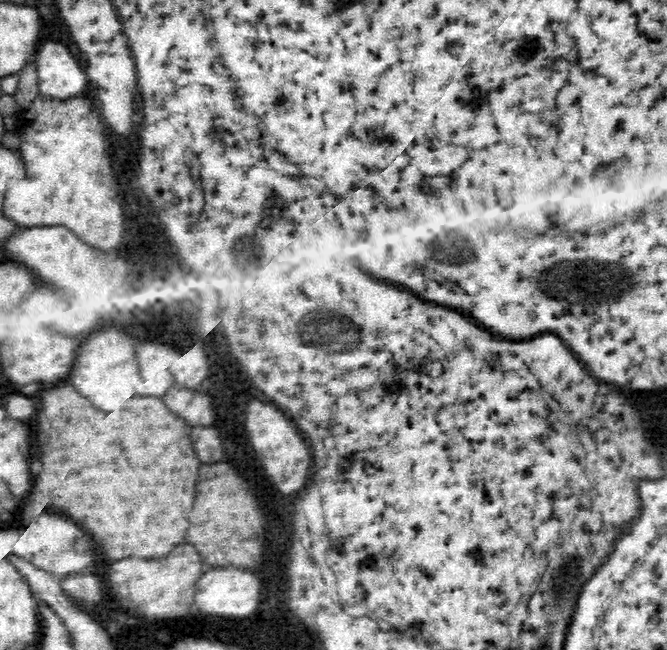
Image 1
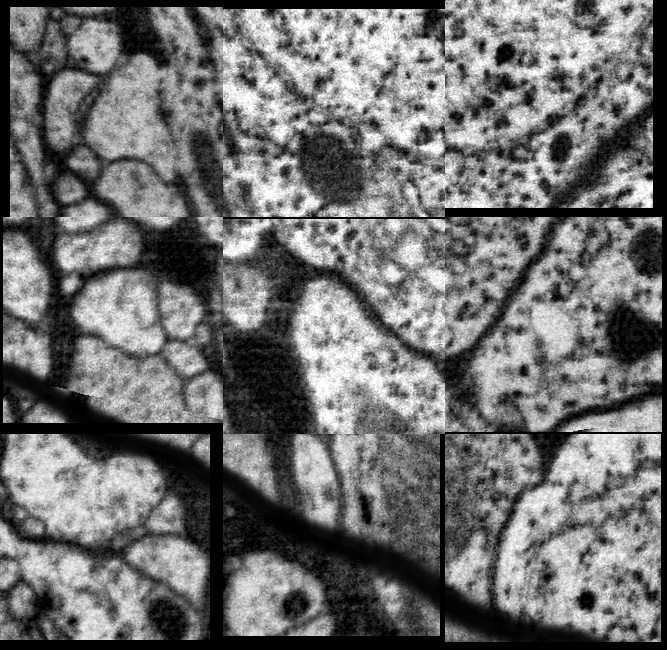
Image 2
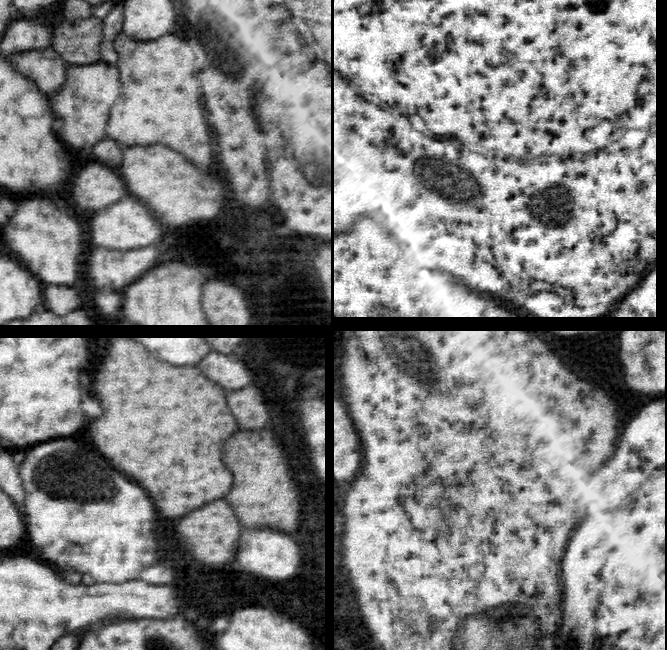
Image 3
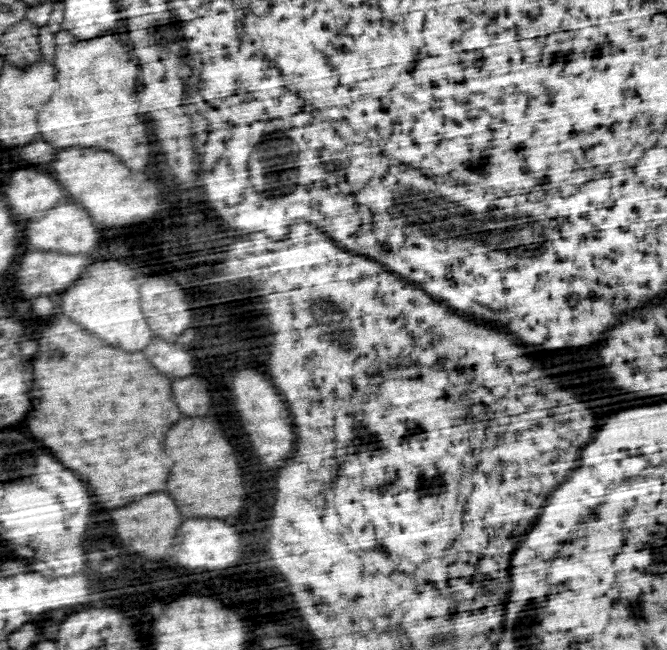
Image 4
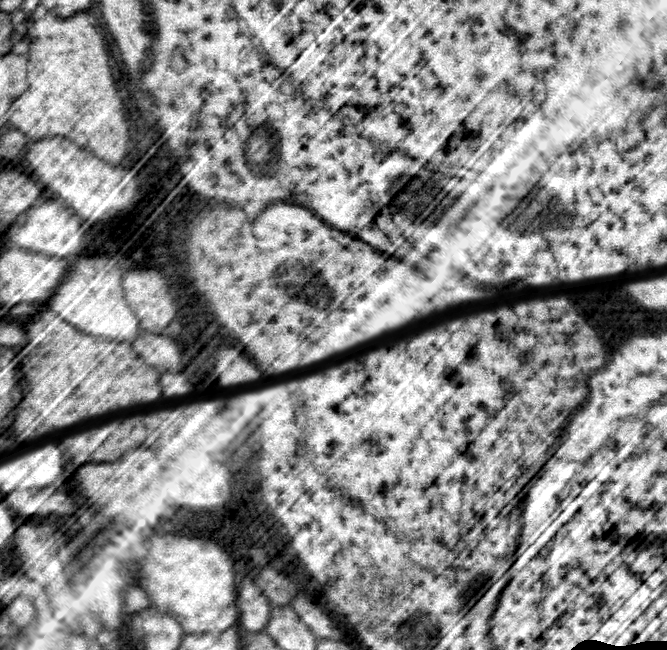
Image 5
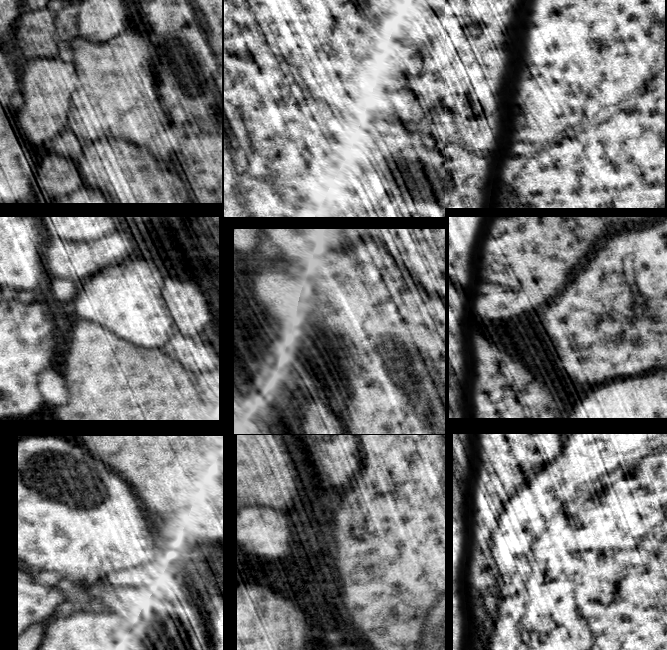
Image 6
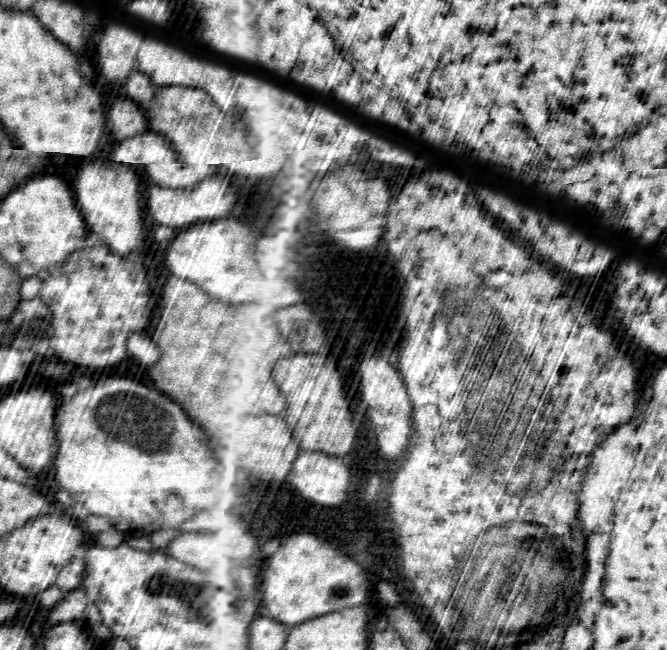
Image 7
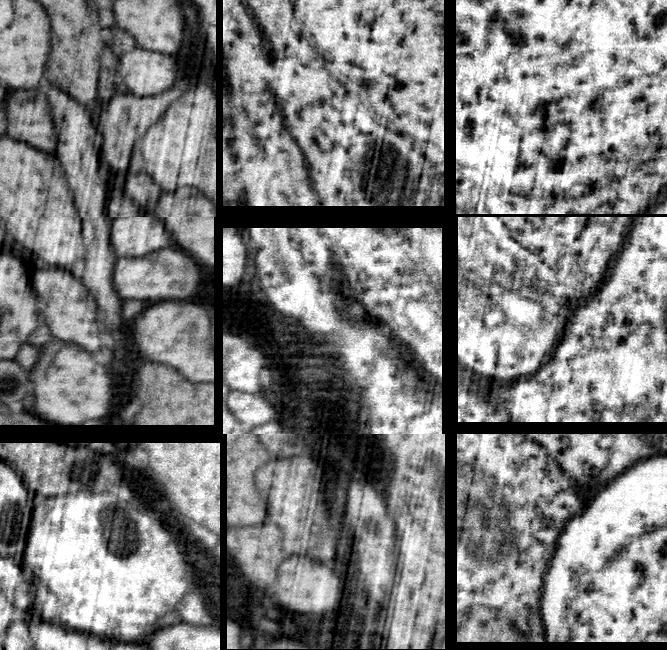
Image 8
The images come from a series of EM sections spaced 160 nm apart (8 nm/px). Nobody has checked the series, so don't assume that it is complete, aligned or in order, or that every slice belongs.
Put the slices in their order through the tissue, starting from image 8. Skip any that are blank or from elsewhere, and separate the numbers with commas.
8, 2, 7, 6, 3, 4, 5, 1

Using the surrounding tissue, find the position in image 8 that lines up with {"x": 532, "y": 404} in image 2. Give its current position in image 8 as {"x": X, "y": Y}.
{"x": 605, "y": 444}

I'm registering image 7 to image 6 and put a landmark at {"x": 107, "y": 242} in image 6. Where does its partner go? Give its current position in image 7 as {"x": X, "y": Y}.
{"x": 195, "y": 196}

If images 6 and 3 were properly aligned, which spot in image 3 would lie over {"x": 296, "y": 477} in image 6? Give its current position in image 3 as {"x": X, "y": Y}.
{"x": 309, "y": 497}

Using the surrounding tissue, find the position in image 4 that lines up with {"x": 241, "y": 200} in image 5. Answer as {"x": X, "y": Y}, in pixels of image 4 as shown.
{"x": 252, "y": 218}

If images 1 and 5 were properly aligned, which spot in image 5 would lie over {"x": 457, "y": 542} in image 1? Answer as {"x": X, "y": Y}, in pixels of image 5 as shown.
{"x": 416, "y": 441}

